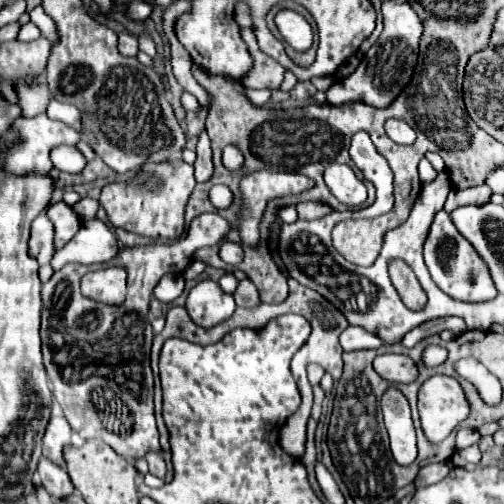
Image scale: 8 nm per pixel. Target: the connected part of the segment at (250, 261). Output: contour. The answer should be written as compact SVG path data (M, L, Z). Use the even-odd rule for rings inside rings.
M258 254L258 258L244 258L244 262L238 266L258 288L260 300L264 304L280 304L288 296L288 284L286 276L278 270L278 266L272 262L268 254Z

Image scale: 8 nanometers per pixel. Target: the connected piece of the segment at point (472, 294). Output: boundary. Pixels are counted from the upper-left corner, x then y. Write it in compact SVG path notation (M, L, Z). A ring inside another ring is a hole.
M444 210L436 212L434 222L430 226L428 238L424 242L424 262L430 270L432 280L438 284L438 288L442 288L448 296L452 296L456 300L482 302L482 300L490 300L498 294L486 262L482 262L482 256L474 250L474 246L470 246L470 242L466 238L462 238L462 234L450 222L448 212L444 212Z

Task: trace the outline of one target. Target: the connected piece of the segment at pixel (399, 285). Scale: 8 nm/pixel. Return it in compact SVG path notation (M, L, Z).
M390 260L388 274L390 274L390 280L392 280L394 288L398 290L401 300L408 308L420 310L425 306L427 296L424 294L422 286L418 284L414 272L410 270L410 266L406 262Z

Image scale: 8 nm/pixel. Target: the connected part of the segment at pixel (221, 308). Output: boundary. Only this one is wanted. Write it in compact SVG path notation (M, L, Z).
M214 280L198 282L186 298L186 312L192 322L204 330L228 320L236 310L232 294L220 290Z

